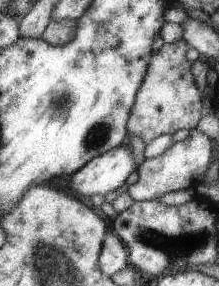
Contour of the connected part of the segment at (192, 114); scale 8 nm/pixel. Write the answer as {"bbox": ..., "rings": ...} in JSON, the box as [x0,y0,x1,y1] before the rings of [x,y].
{"bbox":[129,39,203,145],"rings":[[[185,39],[165,43],[159,51],[153,51],[149,69],[129,119],[129,136],[143,139],[149,145],[157,137],[175,133],[179,129],[197,129],[203,117],[203,93],[191,73],[192,62],[185,57],[190,46]]]}

